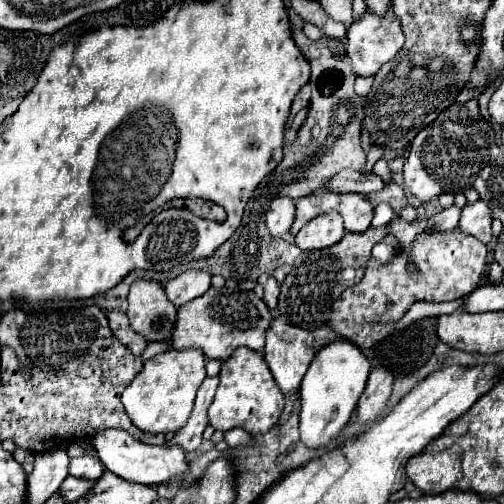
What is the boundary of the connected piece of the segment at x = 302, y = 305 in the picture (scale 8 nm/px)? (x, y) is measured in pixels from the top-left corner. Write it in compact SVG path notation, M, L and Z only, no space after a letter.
M367 228L365 232L353 234L347 232L343 236L343 242L337 242L335 246L331 246L331 250L311 250L311 252L301 252L287 278L281 284L281 294L279 294L279 316L287 318L289 322L293 322L299 328L305 330L315 330L321 328L325 324L325 318L331 310L331 304L335 302L335 298L339 298L339 294L349 288L355 286L361 278L363 278L363 270L365 264L371 256L371 248L381 242L387 236L387 228Z

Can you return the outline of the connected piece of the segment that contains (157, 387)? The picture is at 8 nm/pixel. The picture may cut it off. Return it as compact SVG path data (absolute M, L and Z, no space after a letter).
M199 348L191 350L167 350L143 364L143 370L125 388L121 400L137 428L151 434L177 432L185 426L197 388L205 380L205 354Z

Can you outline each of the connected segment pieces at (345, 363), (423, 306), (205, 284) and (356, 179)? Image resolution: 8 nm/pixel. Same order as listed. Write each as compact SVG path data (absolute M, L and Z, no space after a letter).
M333 340L325 344L315 358L311 360L311 366L307 368L307 374L301 382L301 440L311 446L323 446L331 438L335 438L341 428L349 422L357 400L361 392L365 390L365 382L369 376L369 360L365 354L349 340Z
M457 298L457 300L451 300L451 302L441 302L441 304L427 304L427 302L417 302L413 304L413 308L405 314L405 316L397 322L396 329L403 329L415 322L415 320L421 320L425 316L441 316L441 314L447 314L447 312L455 312L459 306L463 306L465 298Z
M187 270L183 274L179 274L177 278L169 280L165 284L165 292L169 296L169 300L179 308L195 298L199 298L201 294L205 294L205 290L211 286L211 274L205 270Z
M341 170L335 176L331 176L325 184L325 190L329 192L357 192L357 194L371 194L377 190L383 190L385 184L377 174L365 174L357 170Z

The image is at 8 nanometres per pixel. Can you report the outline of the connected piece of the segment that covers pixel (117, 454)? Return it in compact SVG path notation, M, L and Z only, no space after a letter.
M121 428L97 430L91 436L91 444L99 452L99 458L105 464L105 468L111 470L115 476L127 480L127 482L157 486L157 484L167 482L173 476L181 476L183 472L187 472L185 452L179 446L167 446L167 444L147 446L145 442L139 442L127 430L121 430Z

